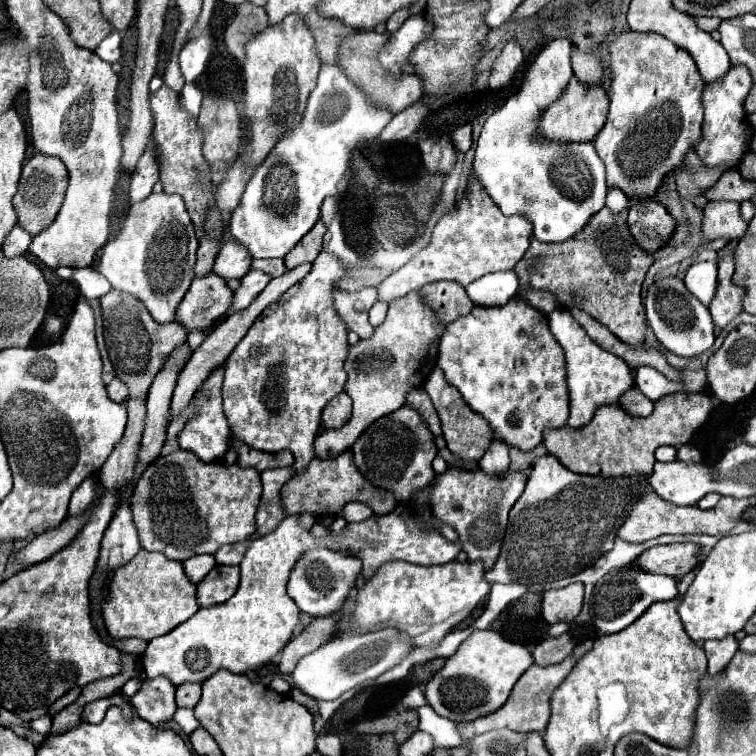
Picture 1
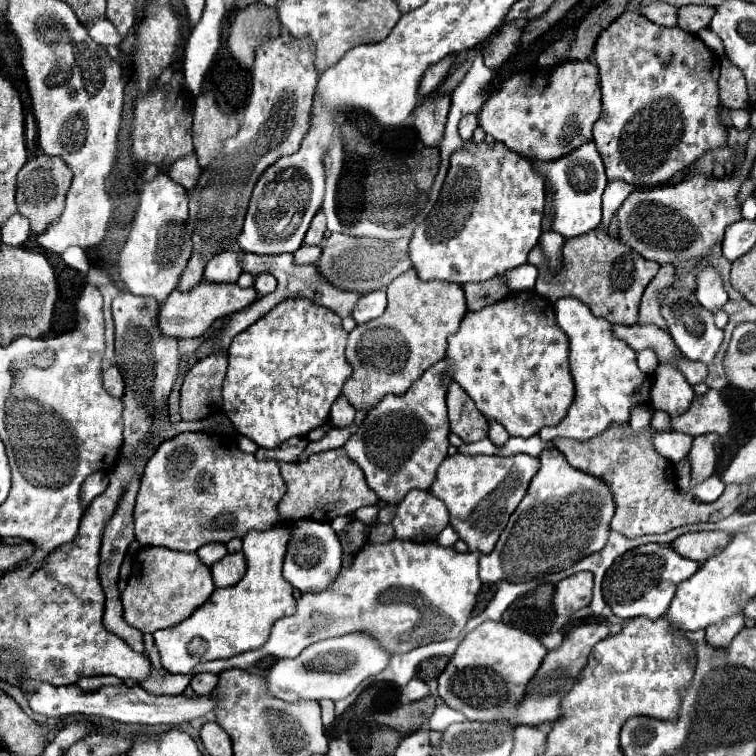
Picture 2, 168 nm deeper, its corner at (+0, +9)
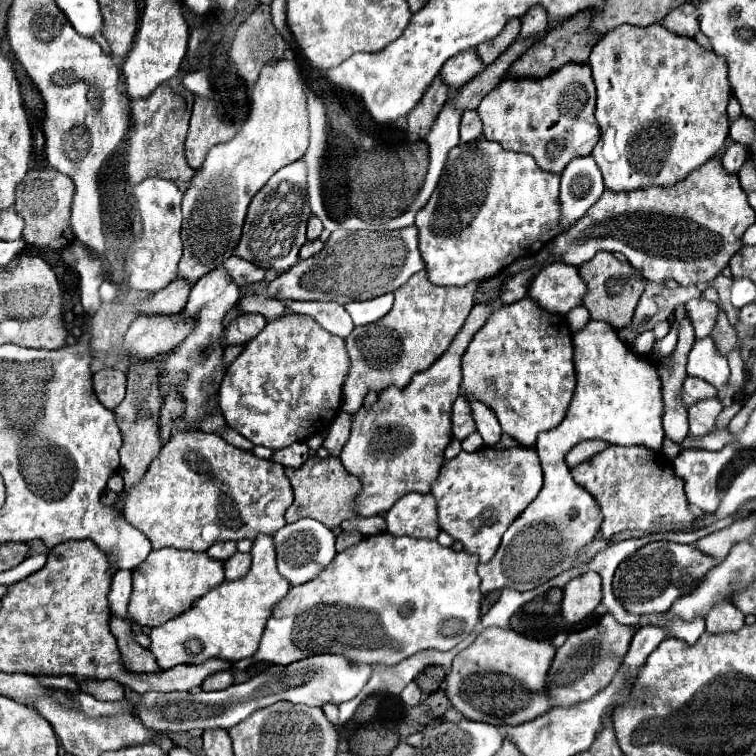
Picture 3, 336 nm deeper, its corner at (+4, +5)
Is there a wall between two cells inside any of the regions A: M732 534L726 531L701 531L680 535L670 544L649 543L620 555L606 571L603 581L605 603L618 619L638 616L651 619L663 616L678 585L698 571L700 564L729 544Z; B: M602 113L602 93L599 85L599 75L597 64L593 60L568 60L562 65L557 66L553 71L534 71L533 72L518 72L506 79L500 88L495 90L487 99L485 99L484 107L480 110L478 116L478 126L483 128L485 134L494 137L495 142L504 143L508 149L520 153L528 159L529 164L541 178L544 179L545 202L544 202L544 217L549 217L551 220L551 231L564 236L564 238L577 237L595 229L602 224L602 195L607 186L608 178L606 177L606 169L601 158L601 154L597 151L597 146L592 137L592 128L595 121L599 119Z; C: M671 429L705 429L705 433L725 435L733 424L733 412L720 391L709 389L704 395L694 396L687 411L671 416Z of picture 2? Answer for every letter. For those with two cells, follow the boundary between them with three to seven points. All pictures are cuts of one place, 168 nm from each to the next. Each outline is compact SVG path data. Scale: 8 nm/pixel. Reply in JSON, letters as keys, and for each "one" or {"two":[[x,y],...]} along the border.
{"A":{"two":[[670,544],[682,556],[700,563]]},"B":{"two":[[591,140],[552,160],[538,160],[534,156],[525,153],[523,155]]},"C":"one"}

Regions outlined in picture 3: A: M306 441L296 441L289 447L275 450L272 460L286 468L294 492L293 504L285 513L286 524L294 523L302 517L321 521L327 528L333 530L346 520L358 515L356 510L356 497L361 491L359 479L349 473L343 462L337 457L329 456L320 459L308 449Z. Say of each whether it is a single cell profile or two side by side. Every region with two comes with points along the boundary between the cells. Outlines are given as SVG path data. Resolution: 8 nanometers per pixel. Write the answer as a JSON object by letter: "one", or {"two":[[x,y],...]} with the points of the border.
{"A":{"two":[[313,454],[297,468],[286,468]]}}

